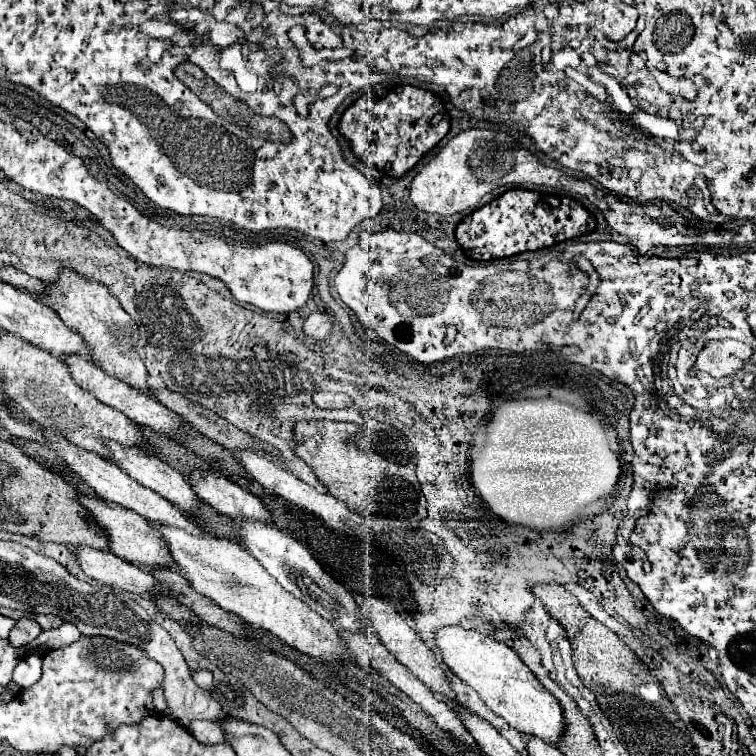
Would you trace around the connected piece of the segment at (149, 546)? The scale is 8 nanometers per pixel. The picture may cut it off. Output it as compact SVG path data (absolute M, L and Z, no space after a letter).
M81 496L79 502L89 510L89 514L101 524L101 528L109 536L113 554L129 560L131 564L141 564L149 568L175 568L175 560L171 560L171 552L167 552L167 544L163 544L163 536L159 536L159 532L153 530L143 516L121 508L119 504L105 502L99 498Z

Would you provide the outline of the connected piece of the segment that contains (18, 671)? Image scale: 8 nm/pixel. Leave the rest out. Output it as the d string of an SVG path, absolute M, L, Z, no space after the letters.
M39 652L27 654L17 664L17 668L13 672L13 682L17 682L21 688L31 688L41 676L41 664L43 664L43 654L39 654Z

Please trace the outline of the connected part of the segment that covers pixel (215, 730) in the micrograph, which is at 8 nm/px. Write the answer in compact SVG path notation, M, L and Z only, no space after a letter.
M193 720L187 730L204 745L221 744L225 742L225 732L215 720Z

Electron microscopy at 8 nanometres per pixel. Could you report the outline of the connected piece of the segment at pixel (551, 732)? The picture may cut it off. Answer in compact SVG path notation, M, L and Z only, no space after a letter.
M461 626L441 628L435 636L435 642L441 648L445 664L465 684L469 684L497 716L505 718L509 726L521 734L541 738L547 744L559 744L565 730L561 704L555 700L555 696L551 696L551 692L547 692L547 688L543 688L543 684L539 684L539 678L531 672L531 668L527 668L527 664L523 664L513 648L487 634Z

